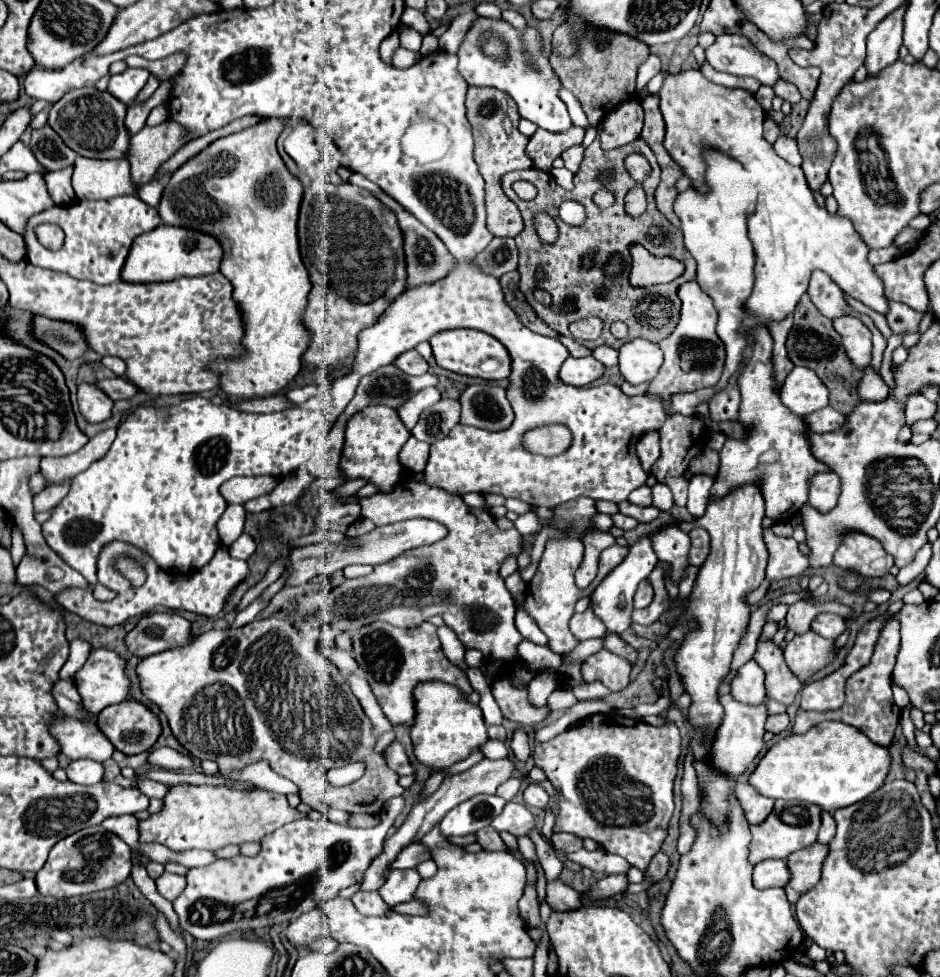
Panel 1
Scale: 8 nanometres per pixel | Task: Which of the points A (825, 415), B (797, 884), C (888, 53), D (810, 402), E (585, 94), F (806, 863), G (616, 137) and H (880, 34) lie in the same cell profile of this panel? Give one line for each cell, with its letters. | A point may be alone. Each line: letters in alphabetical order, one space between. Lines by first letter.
A
B F
C H
D
E
G

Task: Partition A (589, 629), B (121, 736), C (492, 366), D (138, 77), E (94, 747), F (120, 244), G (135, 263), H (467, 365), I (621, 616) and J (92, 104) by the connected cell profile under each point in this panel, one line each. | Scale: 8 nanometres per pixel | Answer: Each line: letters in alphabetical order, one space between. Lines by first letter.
A
B
C H
D
E
F
G
I
J

